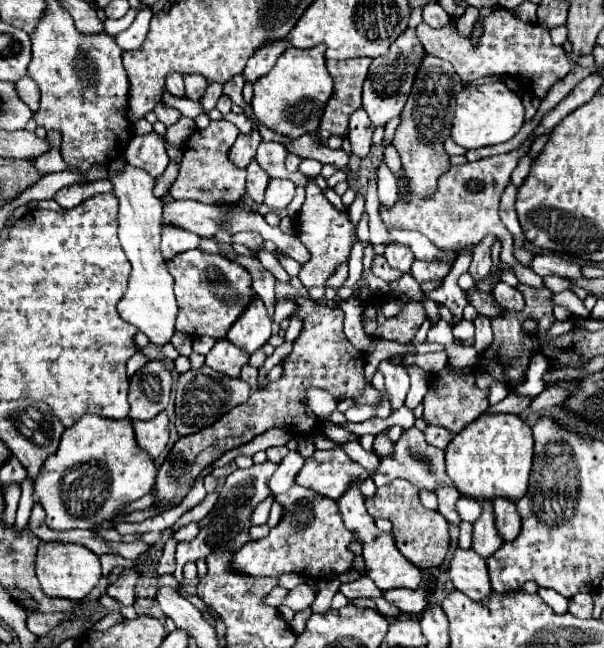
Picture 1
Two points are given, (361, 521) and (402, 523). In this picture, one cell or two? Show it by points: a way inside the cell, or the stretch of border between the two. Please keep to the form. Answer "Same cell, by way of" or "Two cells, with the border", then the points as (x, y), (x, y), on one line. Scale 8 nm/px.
Two cells, with the border (365, 499), (365, 507), (367, 508), (367, 511), (371, 514), (371, 517), (374, 517), (376, 520)

